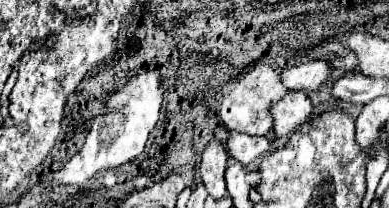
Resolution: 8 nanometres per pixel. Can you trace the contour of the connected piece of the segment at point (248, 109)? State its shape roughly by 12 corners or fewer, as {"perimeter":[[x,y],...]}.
{"perimeter":[[249,68],[225,96],[225,128],[273,130],[269,104],[287,88],[279,70]]}

